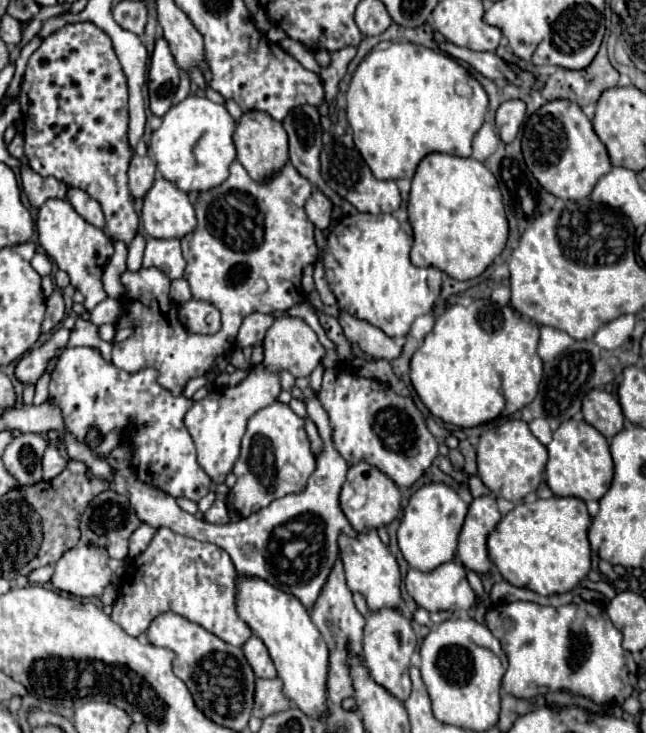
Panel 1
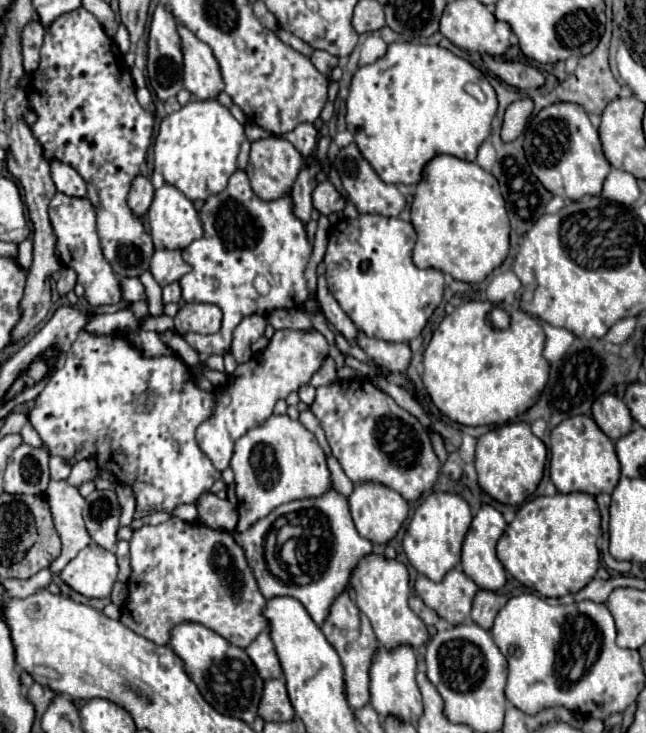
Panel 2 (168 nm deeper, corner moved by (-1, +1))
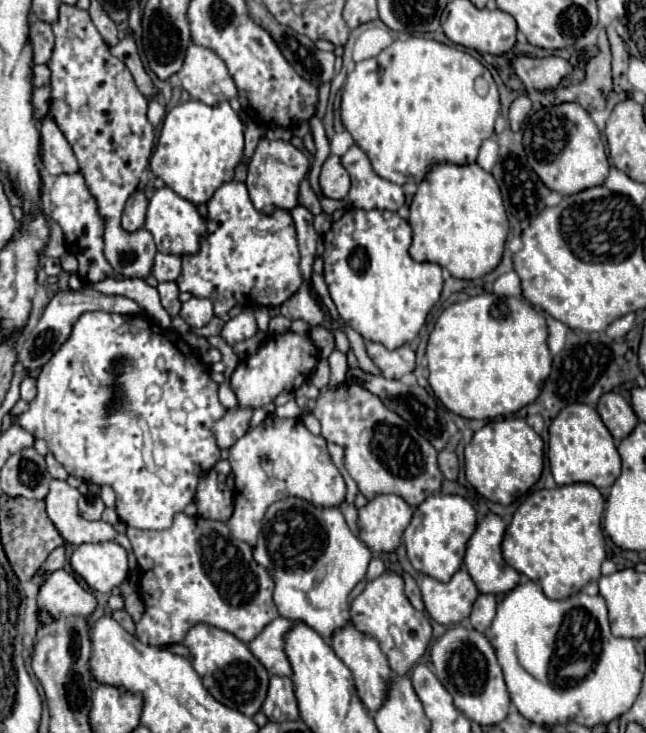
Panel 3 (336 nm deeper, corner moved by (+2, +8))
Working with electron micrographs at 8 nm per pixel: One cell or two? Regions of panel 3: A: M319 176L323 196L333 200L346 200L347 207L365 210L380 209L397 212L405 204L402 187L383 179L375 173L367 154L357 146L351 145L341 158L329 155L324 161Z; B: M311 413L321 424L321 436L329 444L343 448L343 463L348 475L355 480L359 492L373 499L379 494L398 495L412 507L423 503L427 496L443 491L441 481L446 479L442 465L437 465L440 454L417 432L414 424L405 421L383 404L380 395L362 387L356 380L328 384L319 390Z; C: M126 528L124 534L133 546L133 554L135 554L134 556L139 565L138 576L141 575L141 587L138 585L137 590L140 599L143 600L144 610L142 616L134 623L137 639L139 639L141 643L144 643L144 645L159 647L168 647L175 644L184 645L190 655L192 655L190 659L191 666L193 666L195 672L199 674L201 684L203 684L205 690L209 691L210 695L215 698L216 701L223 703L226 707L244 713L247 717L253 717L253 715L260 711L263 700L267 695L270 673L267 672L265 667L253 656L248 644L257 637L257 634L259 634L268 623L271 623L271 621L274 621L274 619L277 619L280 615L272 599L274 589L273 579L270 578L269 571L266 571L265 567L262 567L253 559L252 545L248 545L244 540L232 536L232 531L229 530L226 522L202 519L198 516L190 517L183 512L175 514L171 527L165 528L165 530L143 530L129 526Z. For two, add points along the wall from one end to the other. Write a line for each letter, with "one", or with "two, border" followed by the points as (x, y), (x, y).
A: two, border (341, 158), (340, 164), (349, 175), (349, 189), (346, 199)
B: one
C: two, border (181, 643), (180, 641), (184, 634), (194, 624), (199, 622), (212, 624), (248, 643)

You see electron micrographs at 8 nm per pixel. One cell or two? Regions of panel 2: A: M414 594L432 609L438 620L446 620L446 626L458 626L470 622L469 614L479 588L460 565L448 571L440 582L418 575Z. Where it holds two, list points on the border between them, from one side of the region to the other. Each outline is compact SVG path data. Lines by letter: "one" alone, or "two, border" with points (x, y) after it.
A: one

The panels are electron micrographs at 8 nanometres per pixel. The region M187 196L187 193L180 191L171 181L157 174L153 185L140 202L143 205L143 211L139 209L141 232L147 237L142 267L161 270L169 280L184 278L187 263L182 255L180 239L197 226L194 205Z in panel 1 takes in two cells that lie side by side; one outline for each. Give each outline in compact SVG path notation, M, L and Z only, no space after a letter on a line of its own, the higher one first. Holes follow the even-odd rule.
M157 174L153 185L143 196L140 205L143 205L143 211L139 209L141 232L146 237L156 237L156 239L181 239L186 233L191 233L197 226L197 218L188 194L180 191L175 184L164 179Z
M146 238L142 267L161 270L169 280L184 278L187 263L182 255L180 239Z

